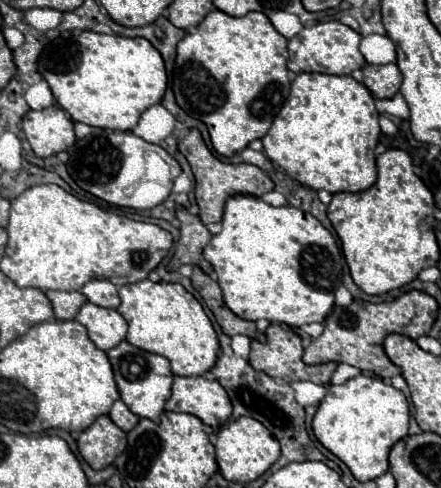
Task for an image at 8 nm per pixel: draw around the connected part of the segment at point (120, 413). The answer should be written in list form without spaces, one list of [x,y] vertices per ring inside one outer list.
[[[117,400],[109,412],[109,418],[123,430],[123,432],[129,432],[137,422],[139,422],[139,416],[135,416],[121,400]]]

